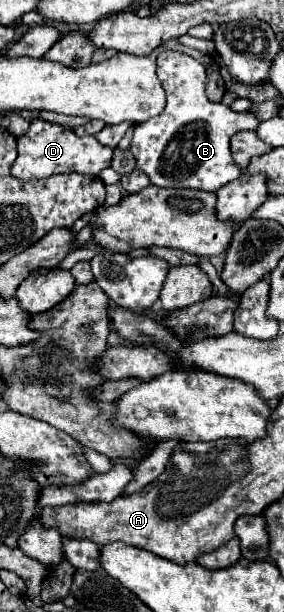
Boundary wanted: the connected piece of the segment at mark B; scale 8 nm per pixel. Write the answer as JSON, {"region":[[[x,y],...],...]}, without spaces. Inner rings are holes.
{"region":[[[164,50],[158,56],[158,78],[166,90],[168,104],[160,116],[146,120],[146,124],[134,126],[130,150],[136,158],[136,166],[148,174],[154,186],[160,188],[200,188],[206,192],[216,192],[224,184],[242,176],[230,154],[230,138],[240,130],[258,128],[260,118],[254,112],[234,112],[230,106],[210,102],[206,96],[206,68],[192,56],[184,56],[184,52]]]}

